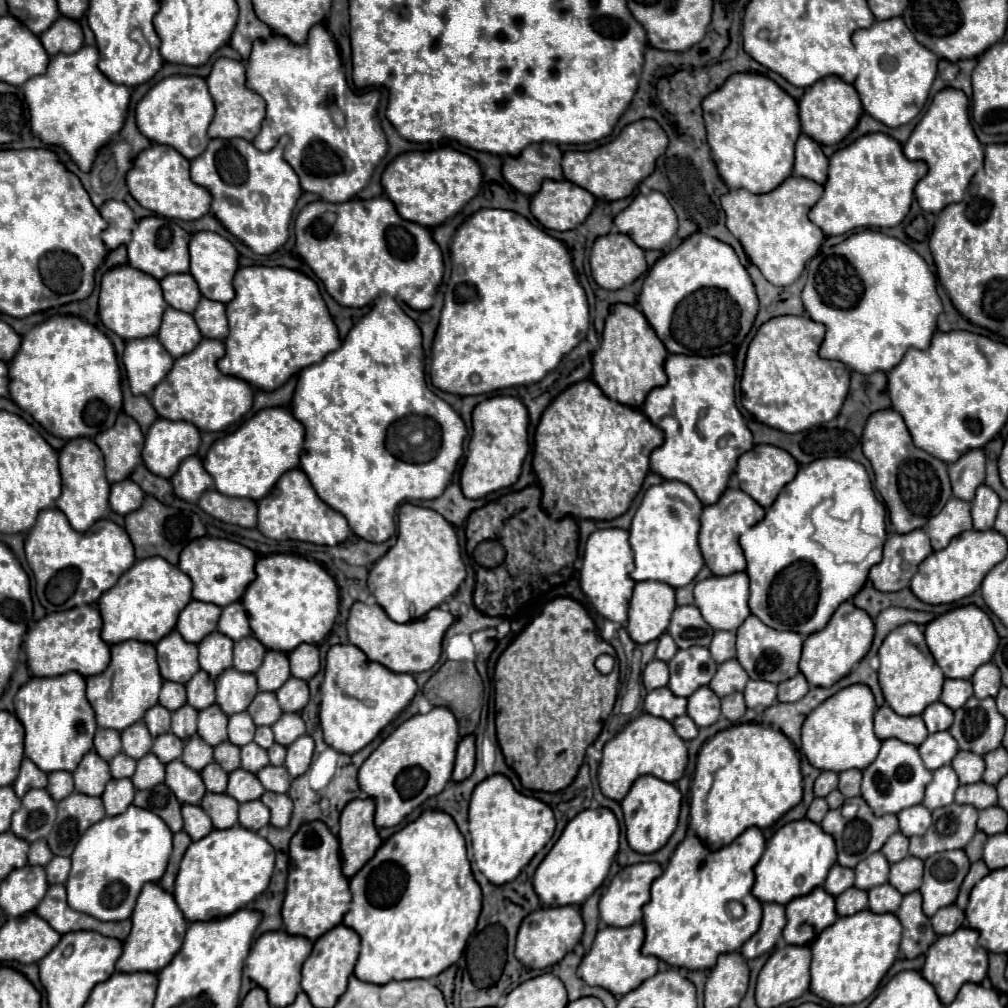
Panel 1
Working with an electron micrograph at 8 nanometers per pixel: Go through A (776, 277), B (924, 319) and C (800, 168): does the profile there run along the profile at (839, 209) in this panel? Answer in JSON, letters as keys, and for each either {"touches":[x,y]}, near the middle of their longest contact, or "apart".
{"A":{"touches":[813,221]},"B":{"touches":[869,228]},"C":{"touches":[827,171]}}

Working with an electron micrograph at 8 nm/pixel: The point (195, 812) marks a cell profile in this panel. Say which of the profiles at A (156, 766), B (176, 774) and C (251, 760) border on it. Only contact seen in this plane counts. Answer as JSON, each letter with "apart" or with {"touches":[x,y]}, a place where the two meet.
{"A":"apart","B":{"touches":[191,803]},"C":"apart"}

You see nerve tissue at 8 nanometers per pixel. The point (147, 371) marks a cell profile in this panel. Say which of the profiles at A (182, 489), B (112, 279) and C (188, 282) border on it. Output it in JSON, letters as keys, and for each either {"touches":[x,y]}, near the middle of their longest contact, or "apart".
{"A":"apart","B":{"touches":[141,338]},"C":"apart"}

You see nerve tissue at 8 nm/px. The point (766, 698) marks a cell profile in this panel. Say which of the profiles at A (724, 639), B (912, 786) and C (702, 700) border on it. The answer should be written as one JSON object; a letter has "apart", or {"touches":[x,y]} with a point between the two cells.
{"A":"apart","B":"apart","C":"apart"}

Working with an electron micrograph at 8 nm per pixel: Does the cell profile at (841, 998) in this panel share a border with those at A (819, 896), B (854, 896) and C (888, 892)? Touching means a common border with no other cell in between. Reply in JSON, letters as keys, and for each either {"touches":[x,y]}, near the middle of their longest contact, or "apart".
{"A":{"touches":[822,931]},"B":{"touches":[854,913]},"C":{"touches":[880,913]}}

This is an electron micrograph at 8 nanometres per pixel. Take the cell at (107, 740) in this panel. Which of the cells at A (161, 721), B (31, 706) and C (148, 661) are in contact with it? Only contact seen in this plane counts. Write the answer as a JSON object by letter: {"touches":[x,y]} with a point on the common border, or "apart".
{"A":"apart","B":{"touches":[93,738]},"C":{"touches":[110,729]}}

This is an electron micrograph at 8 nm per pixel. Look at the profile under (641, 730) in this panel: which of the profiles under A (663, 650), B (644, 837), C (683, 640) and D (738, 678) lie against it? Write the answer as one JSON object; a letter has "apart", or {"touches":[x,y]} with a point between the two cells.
{"A":"apart","B":{"touches":[644,775]},"C":"apart","D":"apart"}

